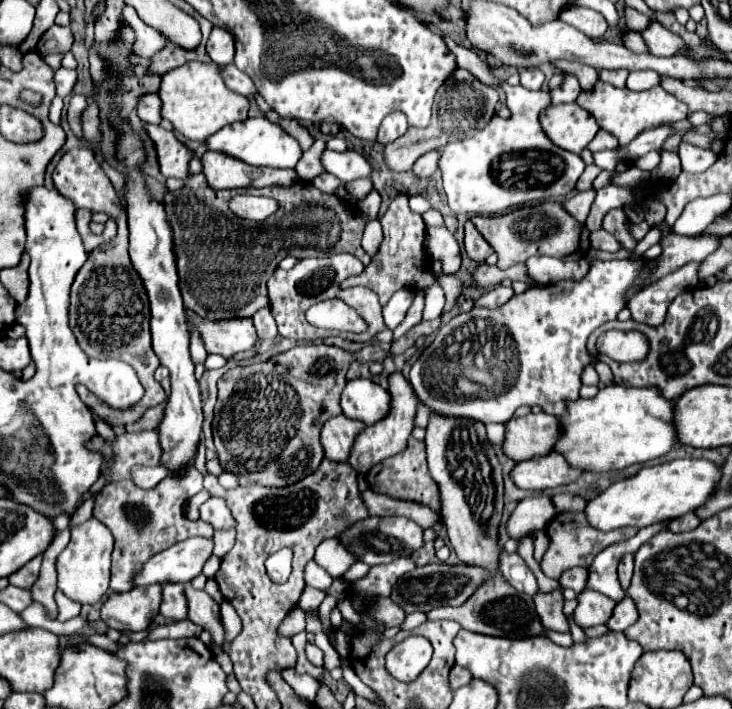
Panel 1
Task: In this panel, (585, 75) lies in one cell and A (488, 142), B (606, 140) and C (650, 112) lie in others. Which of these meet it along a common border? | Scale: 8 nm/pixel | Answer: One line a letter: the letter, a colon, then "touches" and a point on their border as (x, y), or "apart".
A: apart
B: apart
C: touches (591, 90)

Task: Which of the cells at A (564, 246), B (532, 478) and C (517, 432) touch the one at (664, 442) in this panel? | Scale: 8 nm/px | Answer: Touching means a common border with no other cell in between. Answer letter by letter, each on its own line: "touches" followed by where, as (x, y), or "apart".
A: apart
B: touches (566, 461)
C: touches (558, 434)

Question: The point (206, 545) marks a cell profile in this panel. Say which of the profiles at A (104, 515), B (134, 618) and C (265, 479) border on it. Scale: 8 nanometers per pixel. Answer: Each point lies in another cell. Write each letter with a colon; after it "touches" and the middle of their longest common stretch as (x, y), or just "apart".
A: touches (166, 549)
B: touches (147, 584)
C: apart

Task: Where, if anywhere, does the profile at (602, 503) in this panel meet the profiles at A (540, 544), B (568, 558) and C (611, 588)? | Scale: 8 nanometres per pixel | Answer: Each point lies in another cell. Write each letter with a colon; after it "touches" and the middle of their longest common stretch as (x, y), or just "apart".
A: apart
B: touches (604, 531)
C: touches (654, 524)

